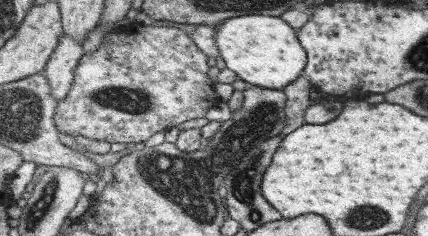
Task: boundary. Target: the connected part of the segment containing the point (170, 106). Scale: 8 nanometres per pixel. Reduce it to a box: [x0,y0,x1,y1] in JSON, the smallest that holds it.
[52,21,213,143]

